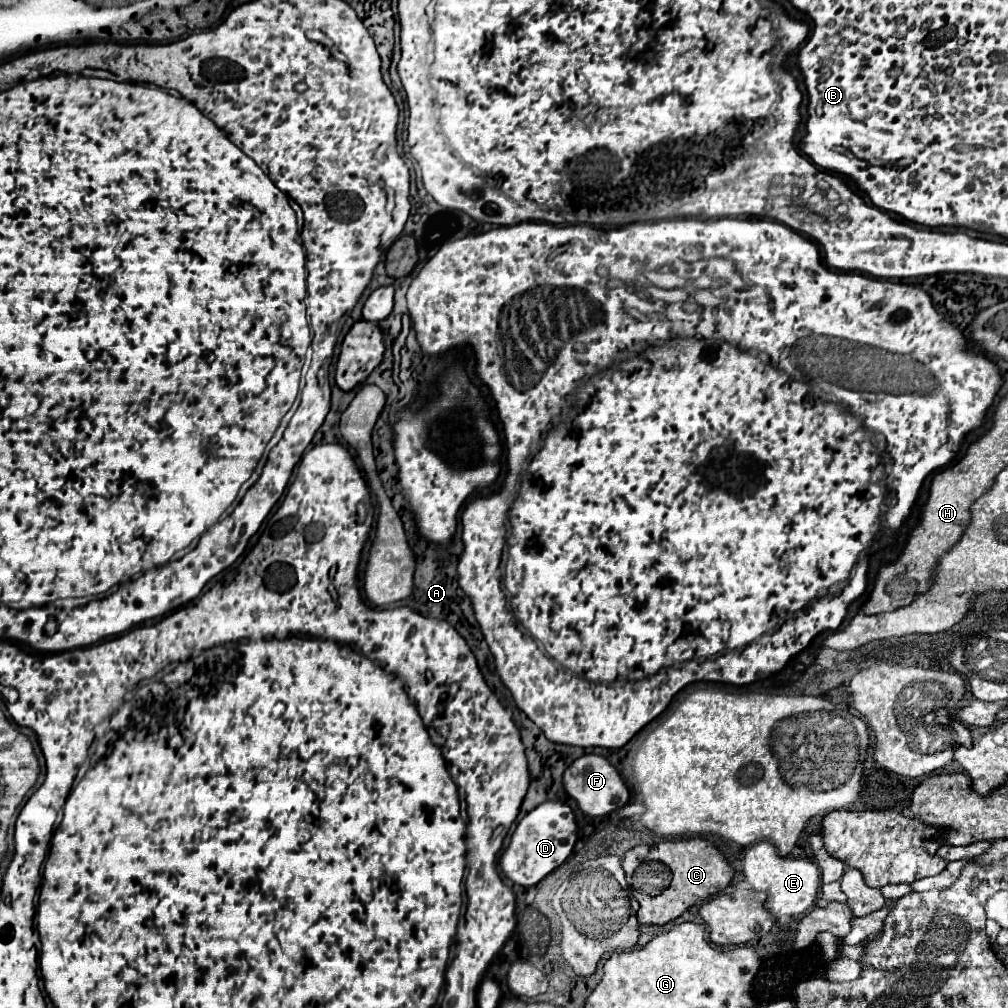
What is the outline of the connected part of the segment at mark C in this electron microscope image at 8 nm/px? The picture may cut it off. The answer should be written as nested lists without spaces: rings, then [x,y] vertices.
[[[701,837],[681,839],[681,841],[661,841],[657,845],[633,847],[631,851],[625,853],[625,859],[623,859],[623,869],[627,873],[627,879],[631,881],[635,869],[647,861],[663,861],[665,865],[669,865],[673,879],[671,879],[671,885],[657,897],[649,897],[641,891],[633,891],[633,897],[641,905],[639,913],[637,913],[639,923],[645,923],[645,925],[665,925],[669,921],[675,921],[687,909],[707,901],[711,895],[723,891],[735,875],[733,867],[727,863],[725,855],[713,843],[709,843],[707,839],[701,839]]]

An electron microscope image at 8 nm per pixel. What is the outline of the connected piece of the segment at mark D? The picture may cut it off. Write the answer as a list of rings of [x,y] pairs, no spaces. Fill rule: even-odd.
[[[561,801],[541,803],[519,821],[509,847],[501,855],[501,869],[505,877],[509,877],[513,883],[523,887],[537,885],[553,869],[563,865],[565,859],[571,855],[577,843],[577,831],[579,829],[575,823],[575,815],[567,803]]]

